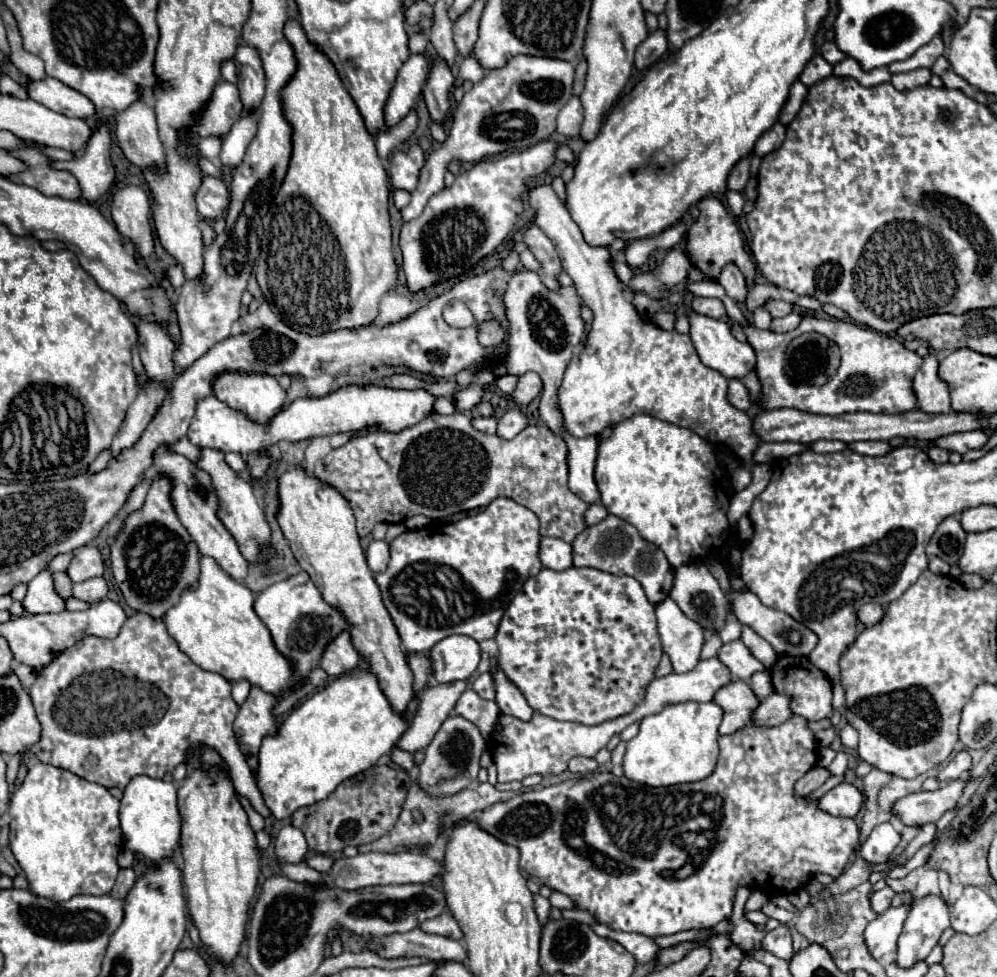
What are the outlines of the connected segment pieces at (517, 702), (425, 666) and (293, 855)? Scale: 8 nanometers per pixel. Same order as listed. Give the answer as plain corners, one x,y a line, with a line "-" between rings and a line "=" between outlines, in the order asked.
501,666
495,668
493,682
495,682
495,690
497,690
495,700
501,708
501,712
515,716
519,720
529,720
533,714
533,708
529,708
525,696
521,696
521,690
505,676
505,672
501,672
=
411,654
409,656
409,666
415,674
415,692
421,692
427,686
427,678
431,676
431,662
429,662
427,656
=
291,824
283,826
275,838
275,856
281,864
299,864
307,854
307,842
301,830

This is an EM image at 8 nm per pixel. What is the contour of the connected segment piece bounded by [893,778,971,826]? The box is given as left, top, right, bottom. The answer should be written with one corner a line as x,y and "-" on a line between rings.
957,778
937,790
931,792
921,790
909,794
895,802
893,812
909,826
923,826
927,822
937,822
945,810
951,810
957,804
969,780
971,778

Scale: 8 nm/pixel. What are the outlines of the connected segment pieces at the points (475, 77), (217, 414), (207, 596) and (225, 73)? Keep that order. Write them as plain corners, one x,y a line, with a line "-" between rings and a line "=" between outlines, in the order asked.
471,54
471,56
467,56
467,58
461,62
459,74
457,74
454,86
460,86
467,80
471,80
471,82
475,84
475,82
479,82
479,80
485,76
485,72
487,72
487,70
481,68
481,62
=
349,384
329,392
323,398
297,398
289,406
281,408
273,420
267,420
265,424
253,424
253,420
249,420
249,416
243,412
229,408
215,396
207,396
197,404
187,436
199,448
217,448
221,452
239,452
247,456
249,452
257,452
257,448
267,448
281,440
299,442
341,432
359,432
365,428
401,432
433,414
435,400
437,396
425,388
399,390
381,384
=
201,558
199,588
197,590
183,592
183,598
179,600
179,604
173,606
165,614
165,626
167,626
167,632
177,640
179,648
199,668
203,668
207,672
221,674
231,684
237,684
241,680
247,680
251,686
259,686
263,692
281,698
289,690
293,690
293,692
301,690
305,686
305,682
307,682
307,678
299,678
295,674
293,664
289,664
289,660
285,660
285,656
281,656
281,652
277,652
277,648
273,644
273,638
271,638
267,626
259,620
259,616
253,610
253,592
249,588
245,588
243,584
239,584
237,580
233,580
231,576
227,576
213,562
213,558
=
225,60
225,62
221,64
221,80
225,80
225,82
231,82
231,84
235,84
235,82
237,82
235,64
233,64
231,60

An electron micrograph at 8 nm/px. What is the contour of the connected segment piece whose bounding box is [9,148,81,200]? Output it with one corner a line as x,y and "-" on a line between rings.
23,148
11,154
21,158
27,164
27,170
21,174
9,176
9,180
37,188
45,196
61,196
69,200
75,200
81,196
81,188
75,176
71,172
59,172
49,168
49,158
45,158
39,150

